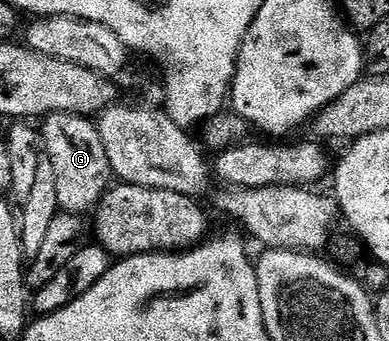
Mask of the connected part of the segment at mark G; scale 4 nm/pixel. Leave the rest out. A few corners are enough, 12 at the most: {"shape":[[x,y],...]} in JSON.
{"shape":[[50,113],[43,151],[60,210],[96,208],[113,176],[96,122]]}

